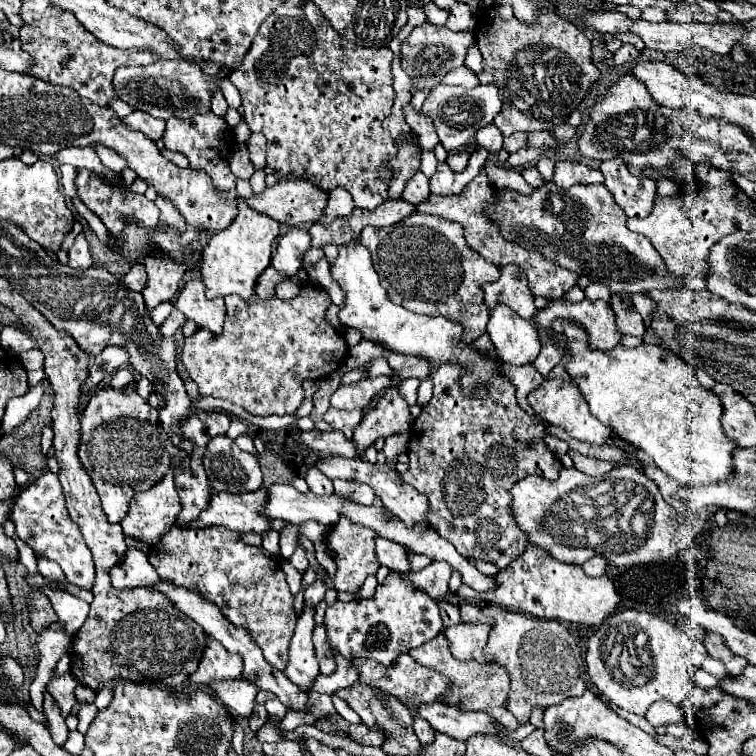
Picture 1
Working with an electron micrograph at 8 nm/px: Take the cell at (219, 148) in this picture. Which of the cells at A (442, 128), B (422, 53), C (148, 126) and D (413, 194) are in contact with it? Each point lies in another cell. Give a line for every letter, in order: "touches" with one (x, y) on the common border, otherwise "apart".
A: apart
B: apart
C: touches (164, 129)
D: apart

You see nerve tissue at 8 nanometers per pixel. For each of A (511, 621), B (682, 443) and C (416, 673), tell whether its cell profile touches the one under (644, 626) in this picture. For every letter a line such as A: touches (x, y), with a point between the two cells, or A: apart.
A: touches (586, 667)
B: apart
C: apart

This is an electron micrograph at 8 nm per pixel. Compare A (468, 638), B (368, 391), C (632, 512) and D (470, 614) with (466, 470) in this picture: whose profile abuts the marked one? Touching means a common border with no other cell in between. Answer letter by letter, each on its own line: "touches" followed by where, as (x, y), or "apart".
A: apart
B: apart
C: touches (512, 499)
D: apart

